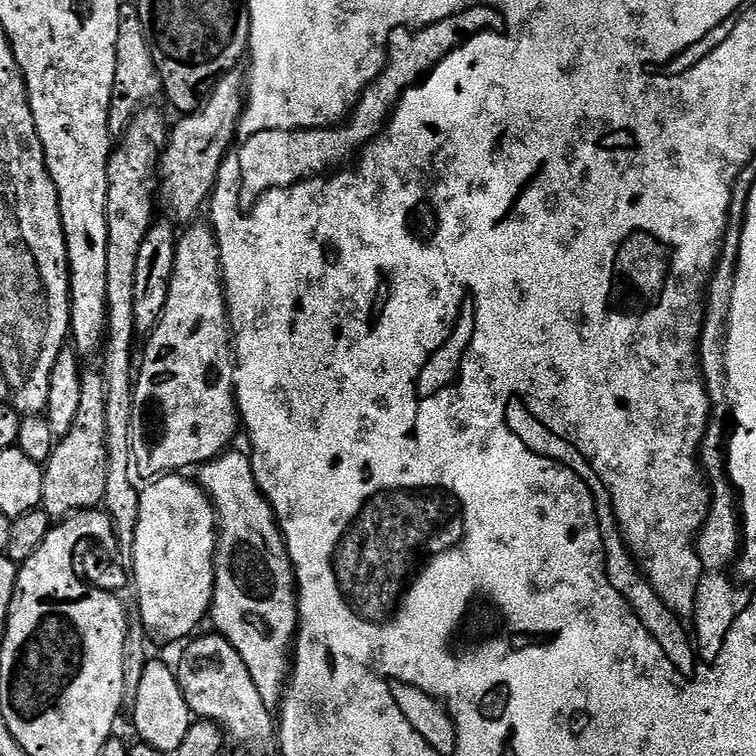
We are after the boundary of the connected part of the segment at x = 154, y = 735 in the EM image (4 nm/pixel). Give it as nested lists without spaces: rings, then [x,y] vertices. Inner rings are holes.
[[[156,658],[149,659],[142,670],[142,682],[138,682],[138,690],[131,697],[132,724],[143,743],[154,746],[154,750],[162,750],[165,754],[174,754],[178,746],[182,746],[182,738],[186,738],[186,730],[194,722],[193,712],[186,704],[186,698],[179,688],[173,665],[163,664]]]

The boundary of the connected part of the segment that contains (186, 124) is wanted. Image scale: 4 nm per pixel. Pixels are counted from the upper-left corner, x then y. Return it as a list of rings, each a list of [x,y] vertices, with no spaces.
[[[233,70],[215,81],[212,93],[195,112],[181,115],[180,121],[171,125],[168,143],[160,154],[158,192],[161,197],[164,195],[164,204],[173,221],[195,221],[200,207],[209,203],[216,179],[220,177],[220,167],[233,147],[245,107],[246,76],[243,71]]]

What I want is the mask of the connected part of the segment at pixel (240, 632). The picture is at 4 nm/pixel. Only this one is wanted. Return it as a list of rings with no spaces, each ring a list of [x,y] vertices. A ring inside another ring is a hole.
[[[225,451],[214,460],[209,460],[207,464],[199,469],[200,477],[198,483],[204,489],[205,495],[209,497],[215,505],[216,512],[216,588],[213,590],[212,607],[210,620],[216,623],[215,631],[230,642],[231,646],[242,656],[242,661],[246,662],[246,667],[250,676],[254,680],[254,685],[258,688],[258,693],[262,696],[262,702],[269,706],[276,706],[281,703],[286,692],[286,685],[290,675],[290,653],[294,648],[296,629],[300,623],[300,610],[298,607],[298,597],[296,594],[296,571],[292,568],[292,559],[288,553],[288,547],[284,545],[284,535],[280,532],[280,525],[276,523],[276,516],[272,513],[272,507],[268,505],[268,499],[260,493],[258,482],[254,478],[252,461],[247,455],[240,452]]]

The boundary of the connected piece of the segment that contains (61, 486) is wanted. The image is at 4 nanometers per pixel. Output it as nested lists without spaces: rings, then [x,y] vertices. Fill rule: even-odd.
[[[85,371],[80,377],[82,398],[74,426],[59,437],[44,468],[40,503],[47,516],[59,522],[76,512],[99,509],[106,494],[106,386],[103,371]]]

